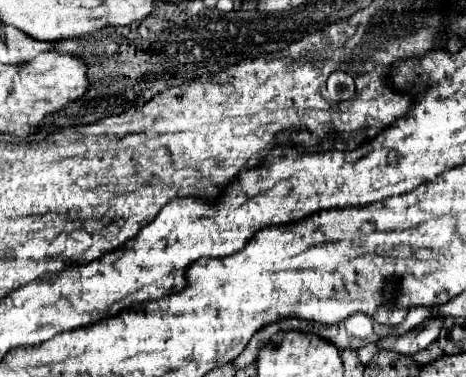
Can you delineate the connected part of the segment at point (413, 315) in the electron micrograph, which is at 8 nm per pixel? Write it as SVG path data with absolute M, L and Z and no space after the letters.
M414 306L414 308L410 308L410 312L408 312L408 316L406 316L406 320L408 320L408 328L416 328L416 326L420 326L432 312L436 314L436 308L422 308L422 306Z

